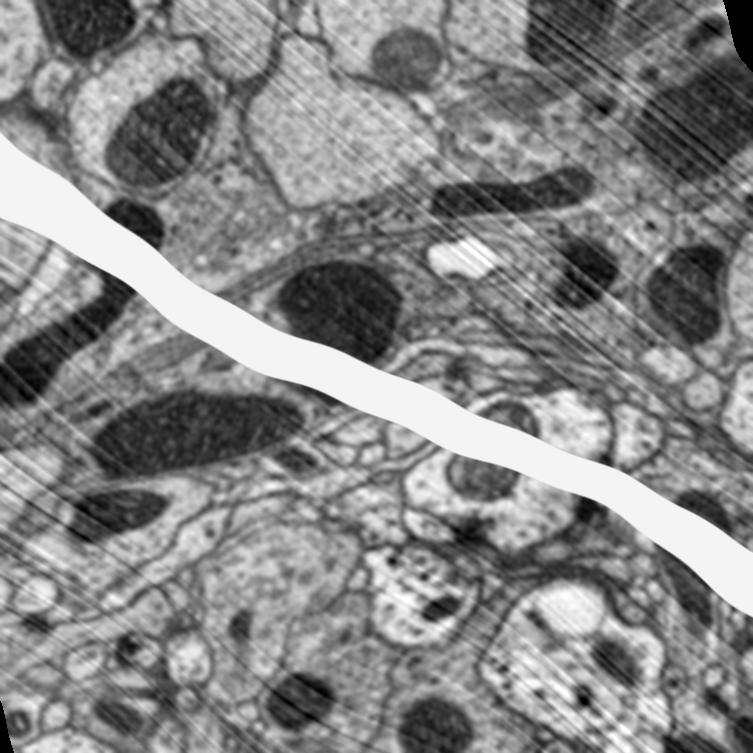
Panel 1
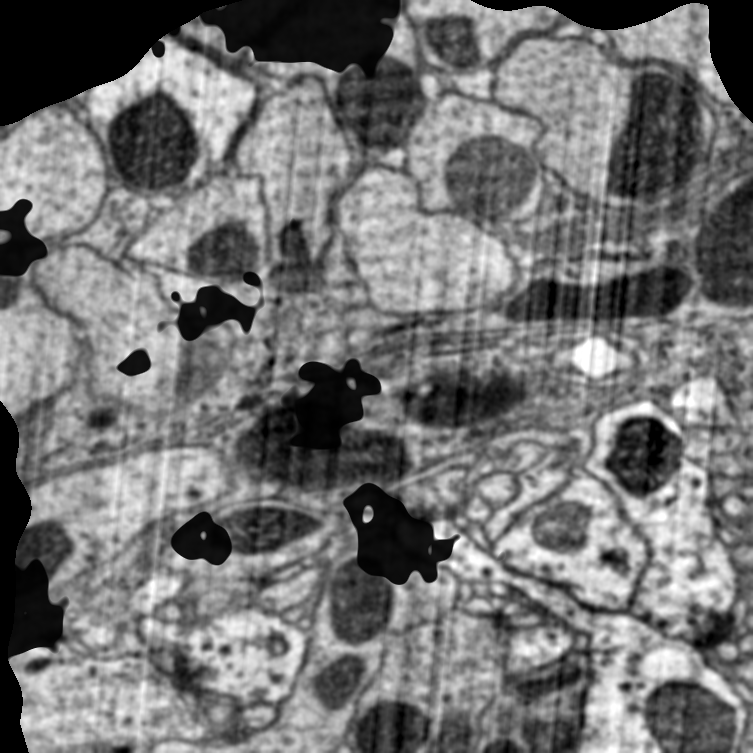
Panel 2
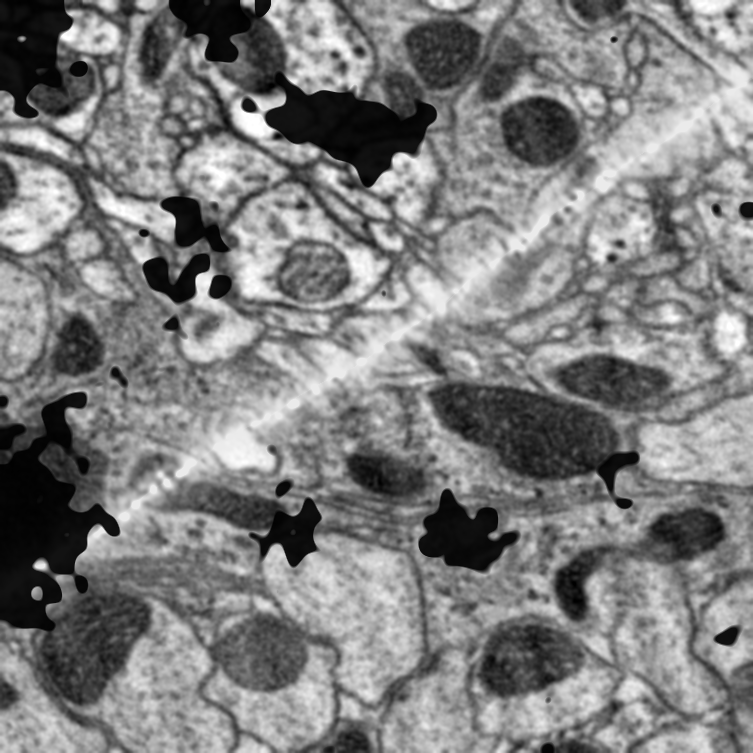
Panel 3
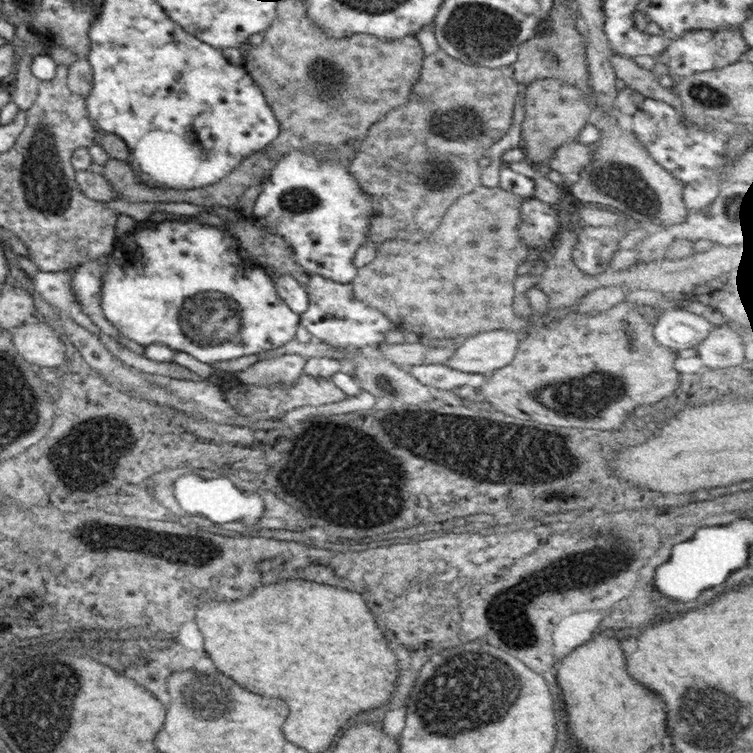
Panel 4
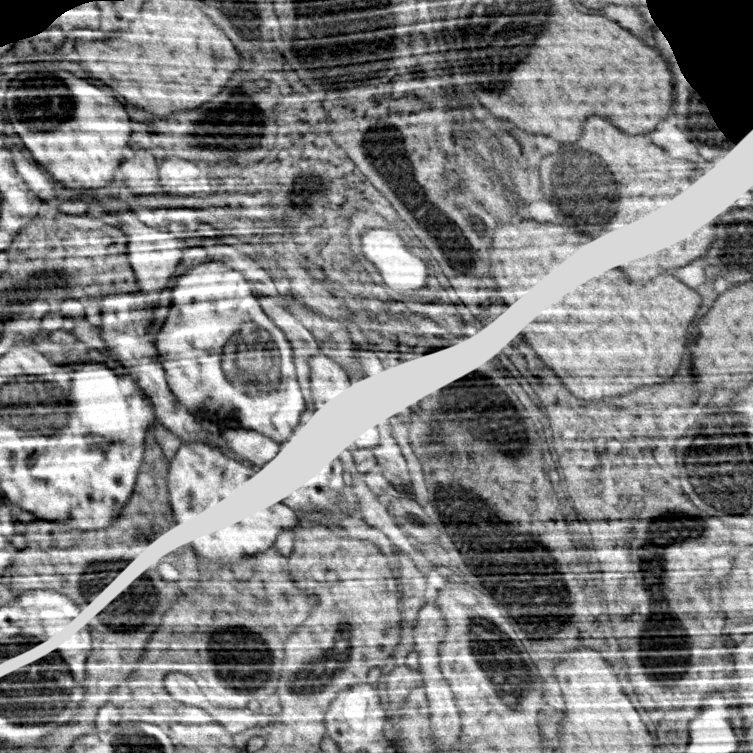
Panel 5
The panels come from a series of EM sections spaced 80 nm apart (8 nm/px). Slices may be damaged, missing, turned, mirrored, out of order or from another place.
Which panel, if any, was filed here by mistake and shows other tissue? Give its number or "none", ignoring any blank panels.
none

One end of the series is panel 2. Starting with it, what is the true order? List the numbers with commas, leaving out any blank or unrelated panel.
2, 3, 5, 1, 4

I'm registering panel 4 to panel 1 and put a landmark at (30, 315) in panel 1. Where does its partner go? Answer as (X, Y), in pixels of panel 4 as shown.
(602, 597)

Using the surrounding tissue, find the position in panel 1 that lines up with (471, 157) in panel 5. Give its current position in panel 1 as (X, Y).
(505, 126)

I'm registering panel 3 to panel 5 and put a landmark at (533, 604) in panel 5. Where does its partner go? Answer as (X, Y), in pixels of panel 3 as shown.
(586, 434)

